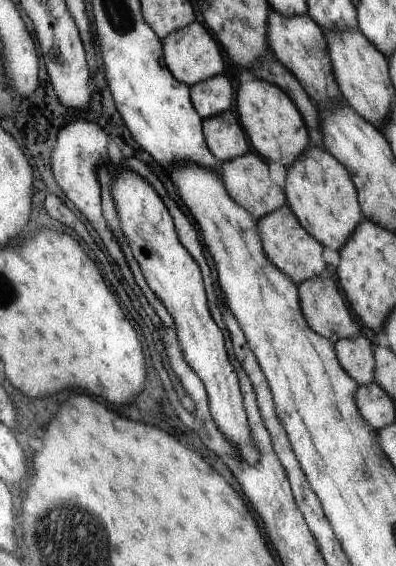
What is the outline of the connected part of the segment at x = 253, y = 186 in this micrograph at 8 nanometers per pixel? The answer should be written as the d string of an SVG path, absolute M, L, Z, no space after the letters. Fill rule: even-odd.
M246 152L243 156L237 156L236 159L226 160L220 163L219 170L225 188L228 189L229 196L232 197L238 205L241 205L247 212L259 220L262 216L268 215L278 208L281 208L288 198L279 186L275 186L269 178L269 168L267 164L253 152Z

